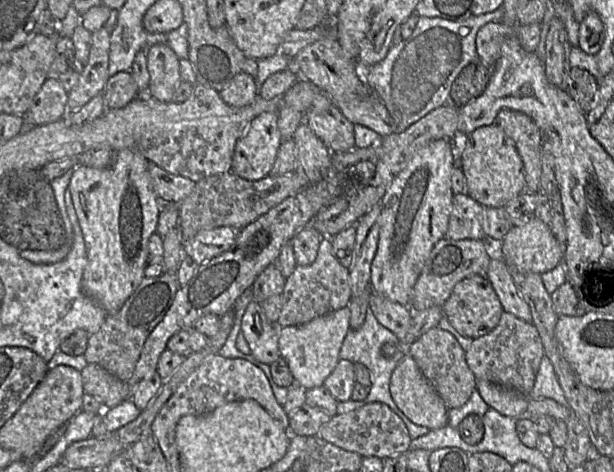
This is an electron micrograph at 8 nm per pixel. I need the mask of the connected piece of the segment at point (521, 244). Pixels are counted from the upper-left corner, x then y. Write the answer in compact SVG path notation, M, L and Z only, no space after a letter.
M533 217L523 226L513 226L500 243L500 253L507 266L522 271L544 274L553 270L564 260L565 249L554 237L548 226Z

